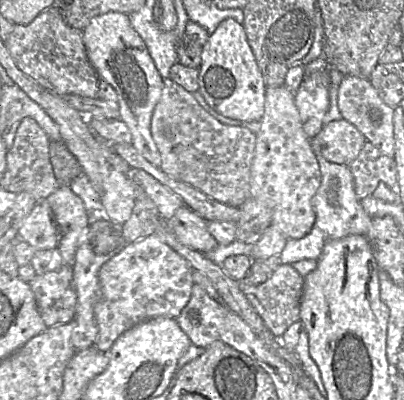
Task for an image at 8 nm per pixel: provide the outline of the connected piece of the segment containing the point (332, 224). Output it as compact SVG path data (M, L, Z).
M316 154L321 171L321 184L312 198L315 223L308 234L300 239L287 239L279 255L282 264L293 264L304 259L318 260L328 240L341 239L351 234L366 235L371 217L365 212L354 191L354 179L348 166L335 164Z

